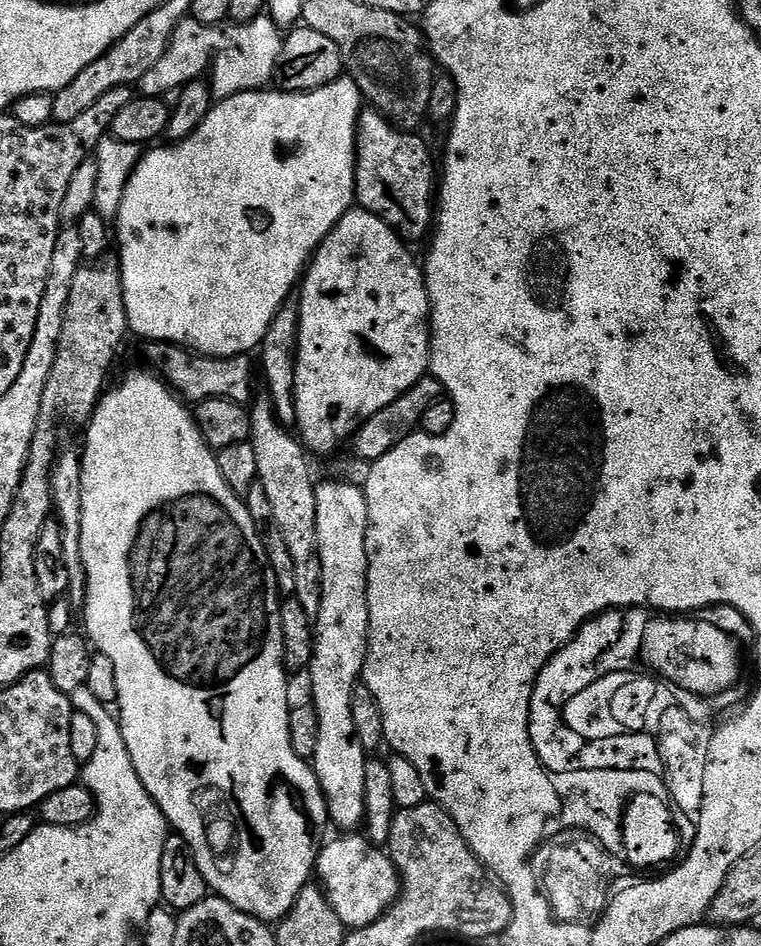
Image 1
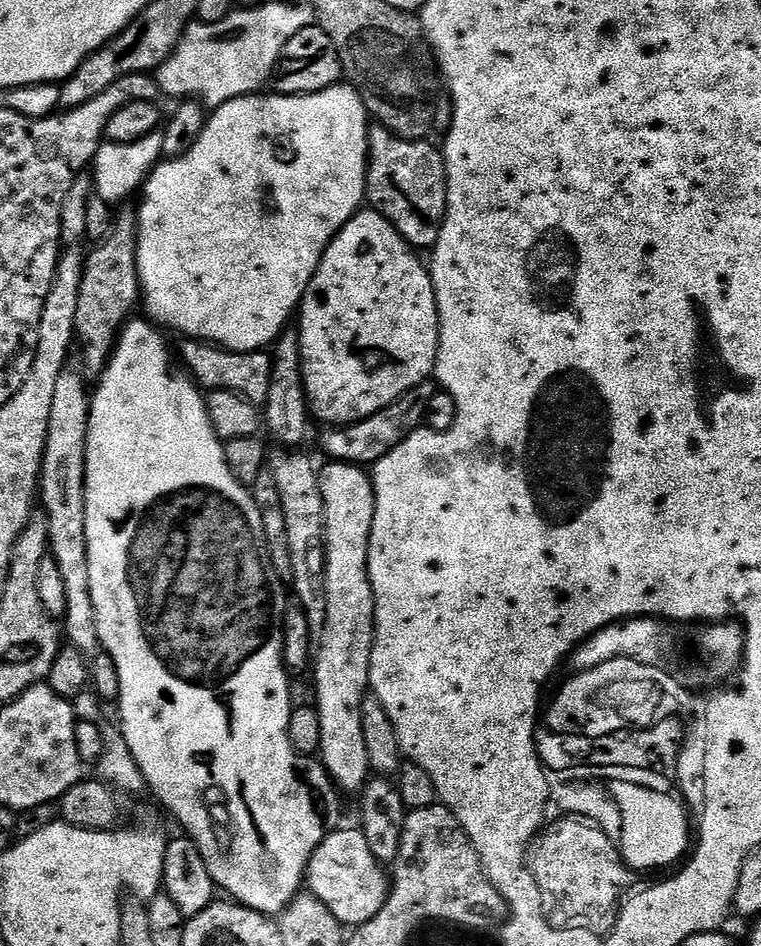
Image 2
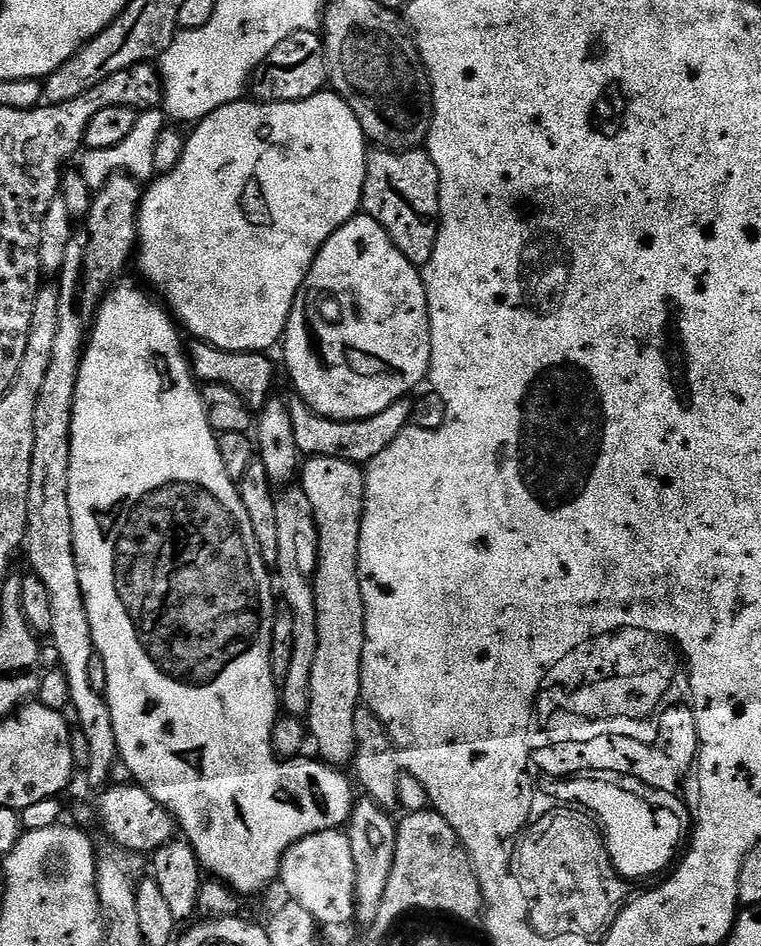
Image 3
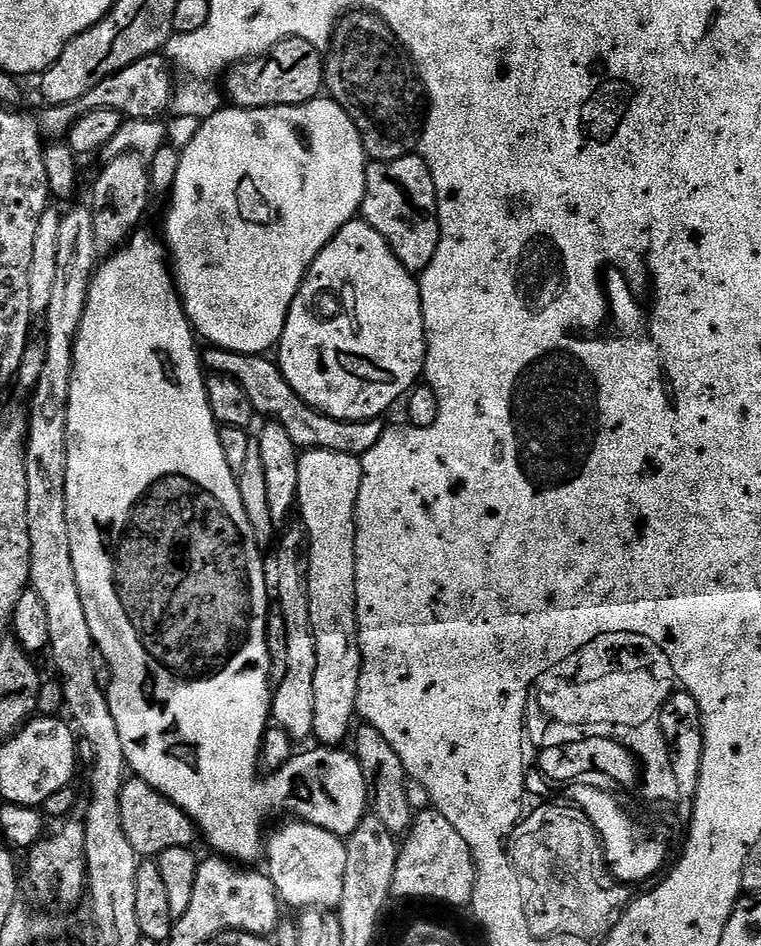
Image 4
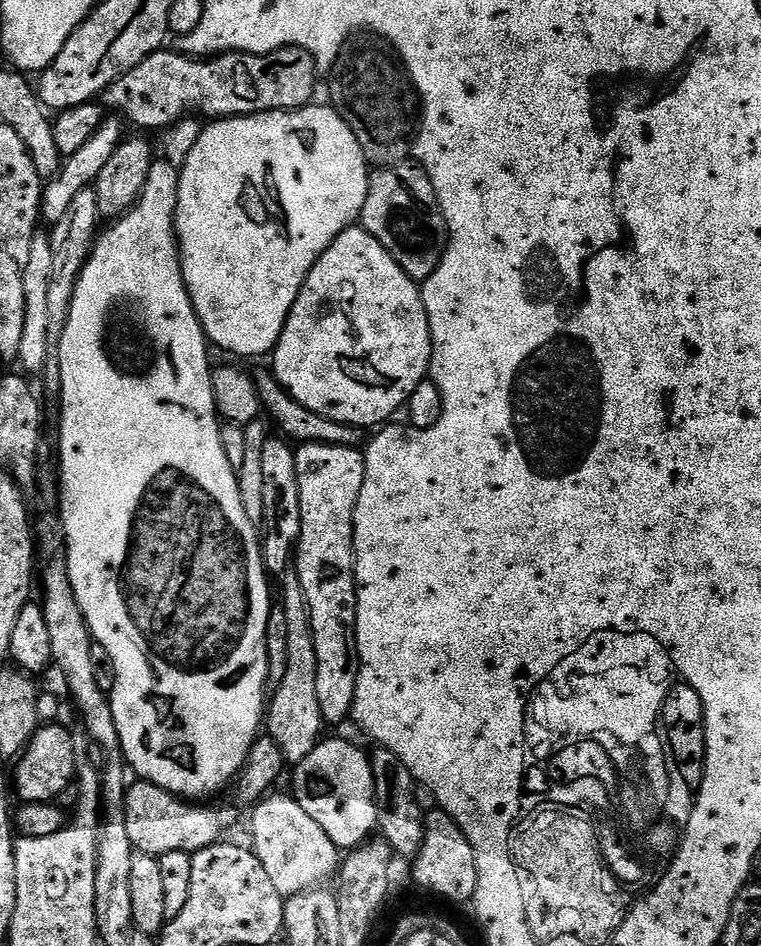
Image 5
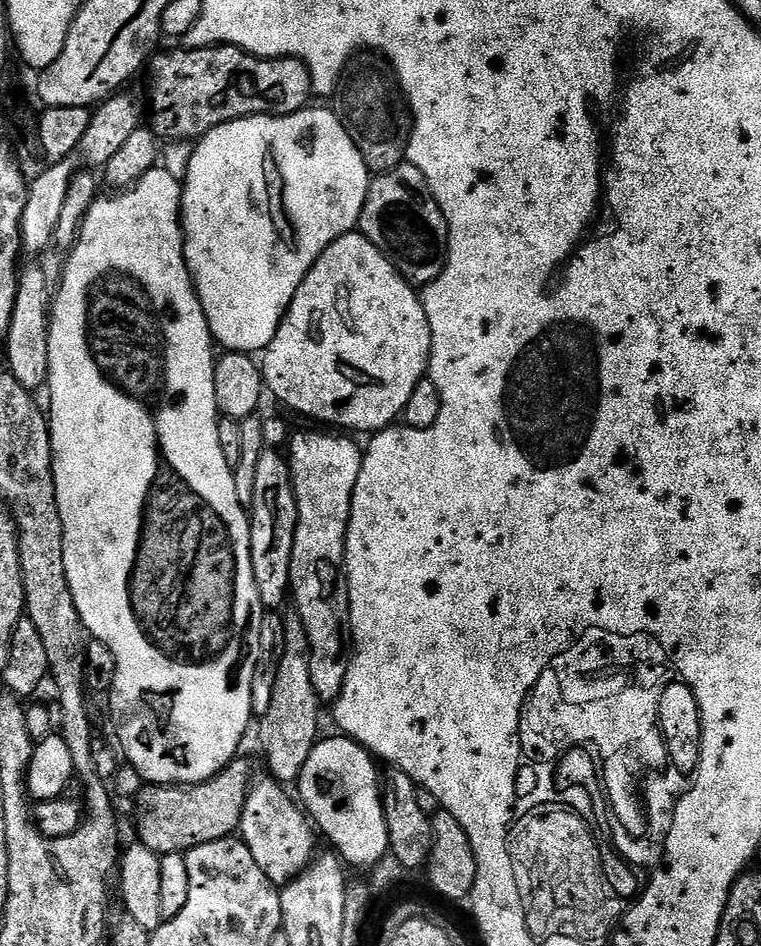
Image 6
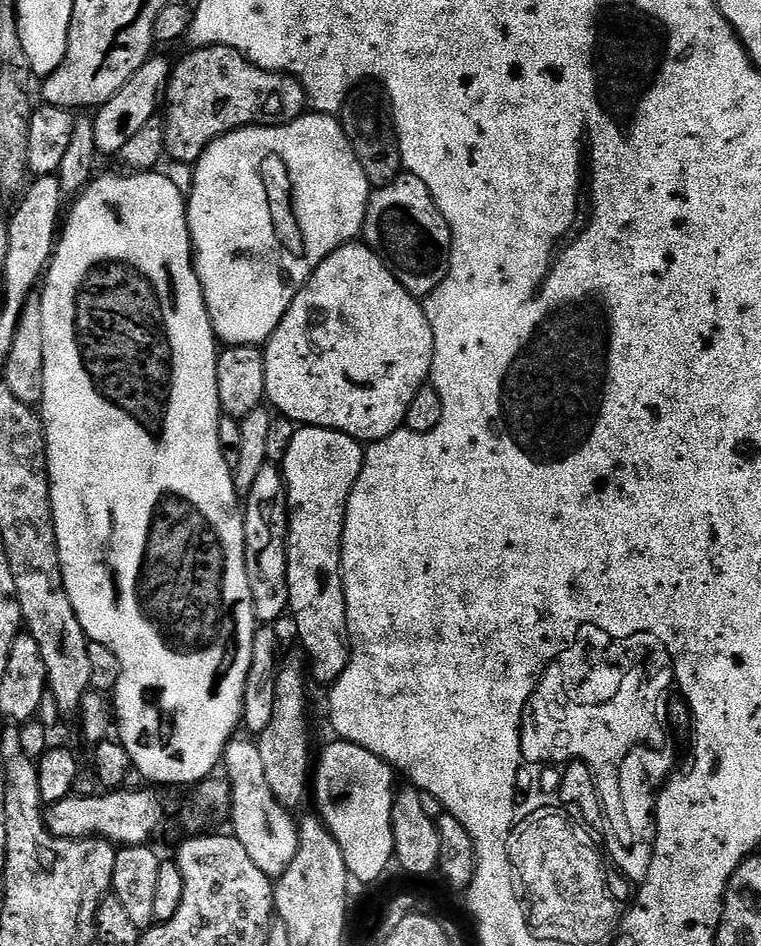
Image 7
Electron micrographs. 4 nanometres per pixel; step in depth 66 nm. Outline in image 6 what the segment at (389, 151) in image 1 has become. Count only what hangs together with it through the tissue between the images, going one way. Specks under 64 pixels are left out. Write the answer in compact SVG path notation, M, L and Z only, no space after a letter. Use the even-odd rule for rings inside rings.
M405 162L394 170L381 172L369 183L368 197L362 206L358 230L378 251L384 253L384 257L395 266L397 274L413 286L434 283L448 264L448 223L432 196L422 170L418 170L413 164Z

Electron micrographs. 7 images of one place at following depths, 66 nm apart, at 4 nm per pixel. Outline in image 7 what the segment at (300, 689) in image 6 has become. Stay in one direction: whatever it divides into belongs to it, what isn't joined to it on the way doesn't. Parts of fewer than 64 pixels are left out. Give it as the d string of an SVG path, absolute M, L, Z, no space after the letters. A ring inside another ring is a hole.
M299 651L296 652L279 661L274 686L274 714L271 715L266 730L258 733L266 786L270 786L276 801L289 810L296 810L304 800L304 791L307 788L309 791L310 788L308 724L304 721L304 691L307 690L309 681L306 679L305 657Z

